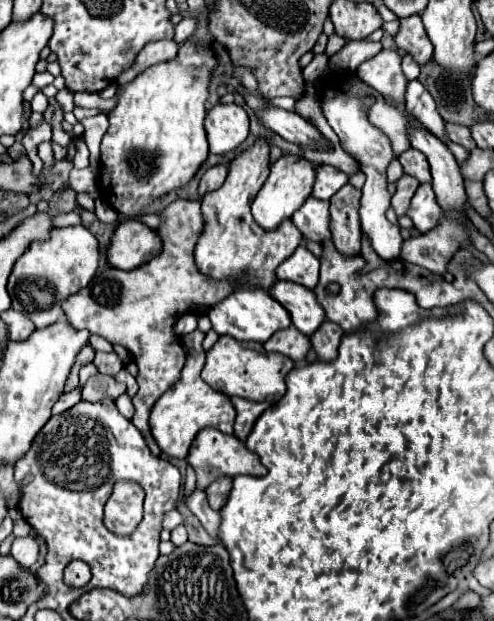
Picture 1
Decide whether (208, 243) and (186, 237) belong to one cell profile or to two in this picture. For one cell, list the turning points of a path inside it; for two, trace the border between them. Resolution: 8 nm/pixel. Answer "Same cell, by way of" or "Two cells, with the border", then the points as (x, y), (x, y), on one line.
Two cells, with the border (201, 202), (204, 227), (194, 250), (195, 265), (203, 275), (208, 276), (213, 281), (228, 282), (233, 289)

